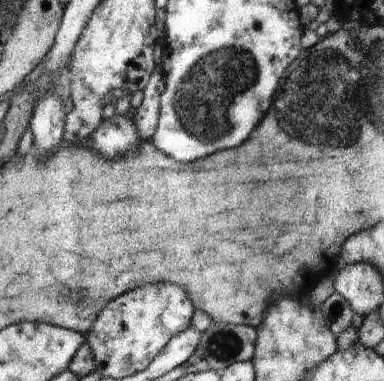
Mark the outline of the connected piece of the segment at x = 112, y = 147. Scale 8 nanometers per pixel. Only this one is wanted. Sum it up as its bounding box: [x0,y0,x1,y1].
[90,114,142,159]

